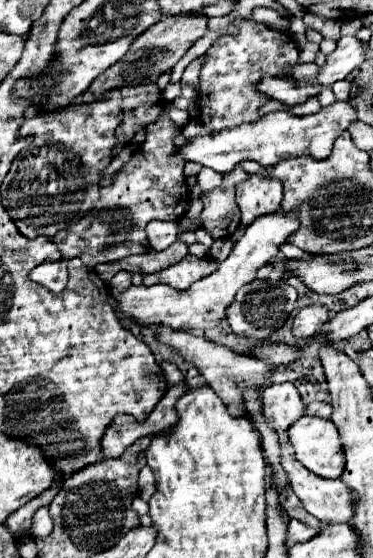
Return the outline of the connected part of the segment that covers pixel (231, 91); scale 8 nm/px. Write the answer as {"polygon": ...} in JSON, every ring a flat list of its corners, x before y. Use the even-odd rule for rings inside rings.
{"polygon":[[239,24,235,34,221,34,213,46,205,54,205,64,201,68,201,90,199,90,199,104,201,104,201,124,207,130,223,130,227,126,239,126,245,122,259,120,259,106,267,102,263,94,255,94,255,82,263,74,279,74,281,68,287,64,297,64,299,50,293,38,287,32,271,30,269,26,261,24,263,30,259,34,251,34,251,26]]}

